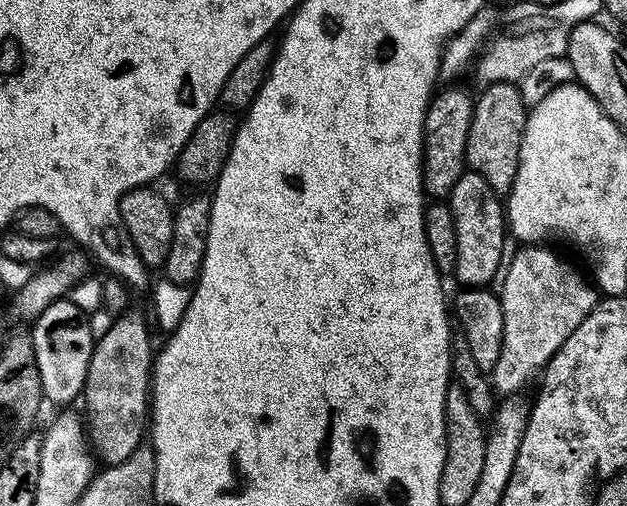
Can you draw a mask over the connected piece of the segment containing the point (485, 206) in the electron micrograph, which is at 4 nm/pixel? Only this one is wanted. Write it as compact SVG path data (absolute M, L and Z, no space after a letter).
M463 171L456 177L459 178L456 179L449 198L453 227L457 231L457 259L453 277L463 287L487 287L492 284L490 281L495 276L495 280L500 276L501 266L505 261L505 205L489 187L489 183L481 179L481 175Z

